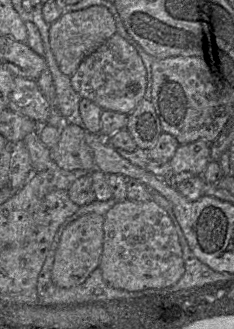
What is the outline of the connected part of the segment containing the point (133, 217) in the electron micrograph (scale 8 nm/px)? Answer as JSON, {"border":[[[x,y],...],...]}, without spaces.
{"border":[[[154,200],[116,202],[104,214],[103,231],[103,251],[98,268],[112,287],[127,291],[166,288],[183,275],[182,250],[173,223]]]}

